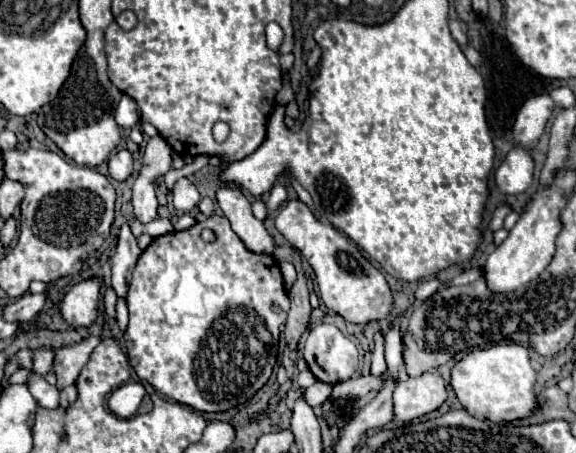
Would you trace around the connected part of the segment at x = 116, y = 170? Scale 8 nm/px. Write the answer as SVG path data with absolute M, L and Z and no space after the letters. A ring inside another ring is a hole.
M121 149L109 157L109 177L115 181L125 181L133 171L133 157L127 149Z

